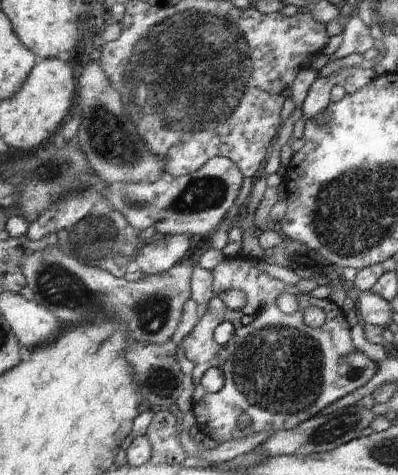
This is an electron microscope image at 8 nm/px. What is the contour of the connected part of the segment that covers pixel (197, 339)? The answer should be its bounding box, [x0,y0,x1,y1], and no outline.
[181,256,378,443]

